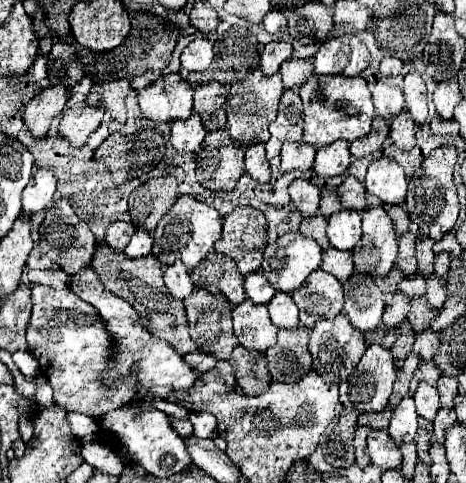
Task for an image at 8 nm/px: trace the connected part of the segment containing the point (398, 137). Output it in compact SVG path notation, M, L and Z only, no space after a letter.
M402 111L402 115L398 115L392 123L390 123L390 139L398 149L410 151L416 145L416 127L414 121L410 119L410 115L406 115L406 111Z

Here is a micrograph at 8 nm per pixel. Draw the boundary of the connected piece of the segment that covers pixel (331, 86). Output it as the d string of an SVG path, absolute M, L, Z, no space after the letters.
M310 77L300 87L300 99L304 103L304 135L302 141L312 147L324 147L338 139L348 143L364 139L370 133L374 119L374 105L370 103L370 89L362 77Z

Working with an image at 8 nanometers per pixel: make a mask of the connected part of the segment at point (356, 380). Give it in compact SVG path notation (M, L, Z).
M368 347L362 355L354 375L350 375L350 401L358 413L380 413L388 407L396 369L392 363L390 349Z

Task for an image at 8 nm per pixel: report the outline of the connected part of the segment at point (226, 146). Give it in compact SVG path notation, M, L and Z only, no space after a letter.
M214 131L202 141L196 163L200 185L210 191L232 191L244 175L244 149L240 149L226 131Z

